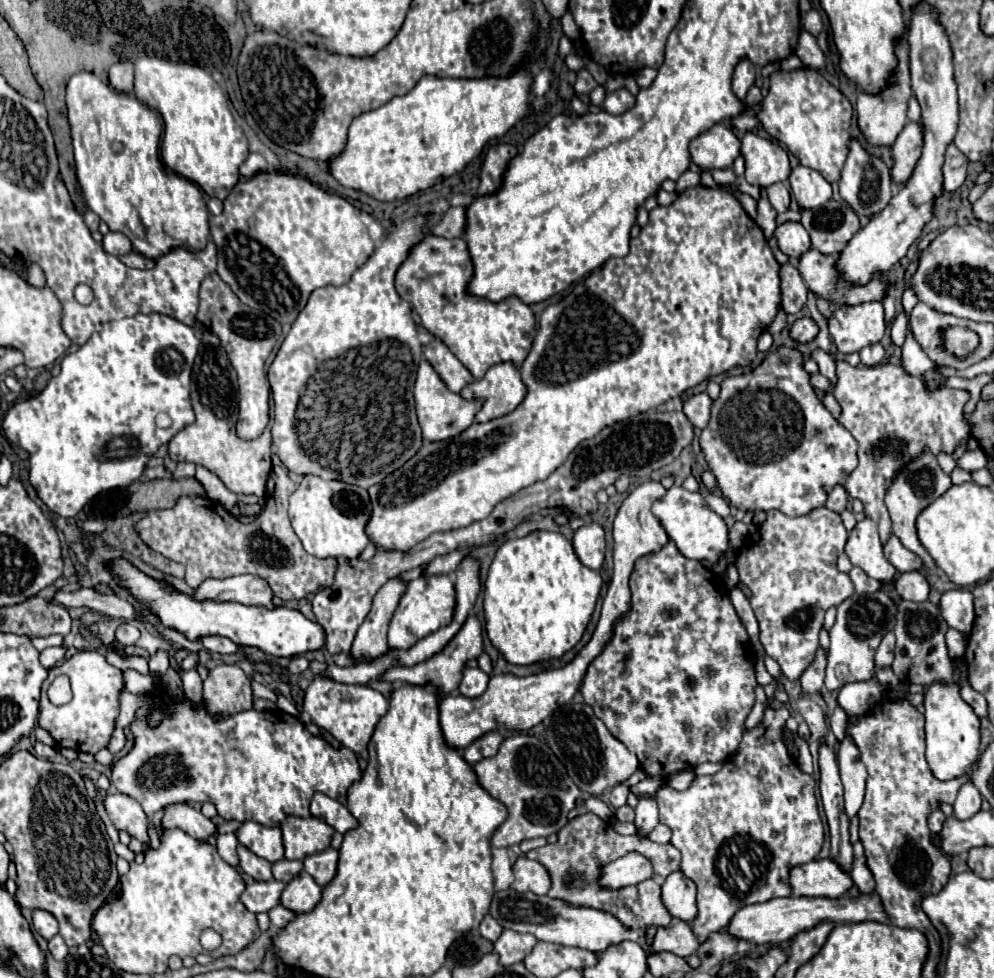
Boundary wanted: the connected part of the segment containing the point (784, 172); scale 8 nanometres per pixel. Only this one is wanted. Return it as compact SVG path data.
M746 132L742 138L742 156L746 162L746 180L752 186L766 188L774 182L786 182L790 174L788 154L772 140Z

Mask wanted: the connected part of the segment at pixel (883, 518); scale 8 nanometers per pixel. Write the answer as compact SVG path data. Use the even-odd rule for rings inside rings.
M840 360L840 362L836 362L836 376L838 376L838 382L836 382L834 398L842 406L840 424L858 442L858 466L850 474L844 488L848 490L848 494L852 498L858 498L864 504L864 514L878 524L880 540L882 540L882 544L886 544L890 538L890 516L884 506L884 490L886 490L888 482L892 480L894 474L898 474L898 470L904 464L908 464L912 458L920 456L926 446L934 454L938 454L942 450L952 454L956 450L956 446L960 444L960 440L968 438L970 428L962 422L962 410L964 410L964 404L968 402L968 392L954 390L954 388L942 388L942 390L936 390L930 394L930 392L926 392L922 378L914 378L914 376L906 374L902 366L894 366L894 364L878 364L874 368L872 366L868 368L862 364L850 366L848 362Z

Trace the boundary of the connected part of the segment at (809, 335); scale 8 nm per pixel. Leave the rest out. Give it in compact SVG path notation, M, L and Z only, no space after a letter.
M806 316L798 318L790 328L790 336L798 342L810 342L816 338L816 334L818 334L816 322L812 318L806 318Z

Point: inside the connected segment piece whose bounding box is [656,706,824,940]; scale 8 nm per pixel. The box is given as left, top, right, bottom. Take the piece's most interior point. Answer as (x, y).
(743, 829)

